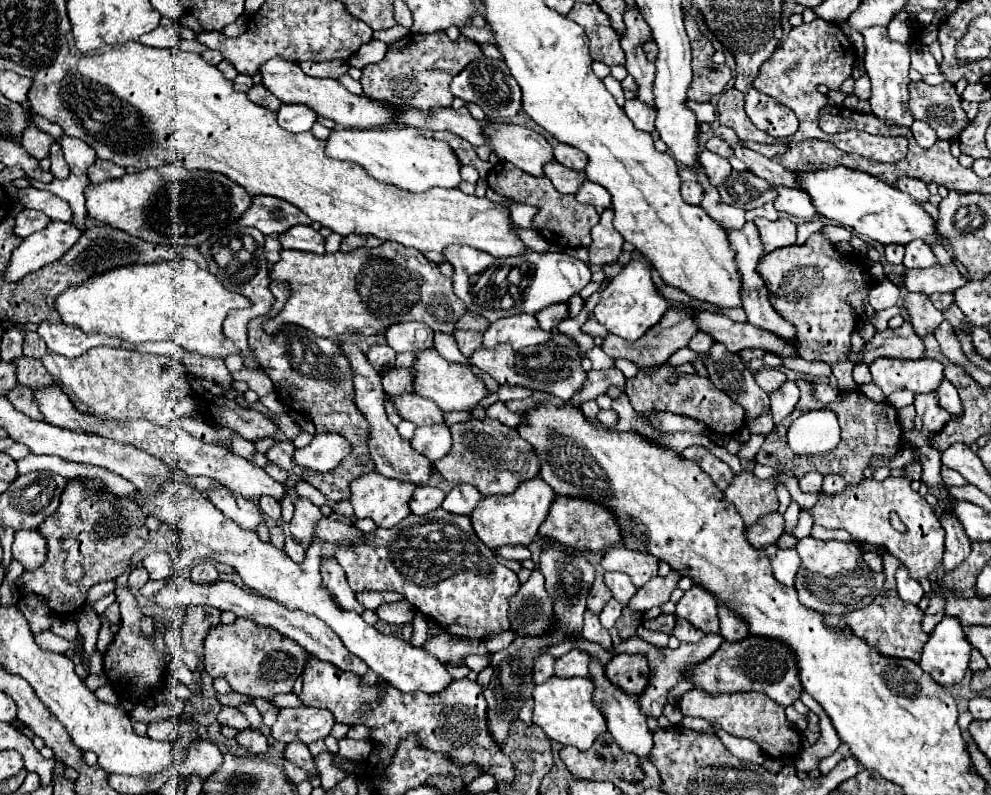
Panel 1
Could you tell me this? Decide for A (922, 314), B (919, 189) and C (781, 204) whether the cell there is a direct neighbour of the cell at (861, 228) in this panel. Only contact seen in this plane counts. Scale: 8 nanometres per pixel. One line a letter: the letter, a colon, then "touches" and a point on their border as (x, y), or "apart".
A: apart
B: touches (906, 193)
C: touches (808, 198)

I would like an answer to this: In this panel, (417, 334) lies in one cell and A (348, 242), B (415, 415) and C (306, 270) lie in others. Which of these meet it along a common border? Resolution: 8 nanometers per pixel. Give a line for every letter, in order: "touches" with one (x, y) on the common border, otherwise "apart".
A: apart
B: apart
C: touches (411, 321)

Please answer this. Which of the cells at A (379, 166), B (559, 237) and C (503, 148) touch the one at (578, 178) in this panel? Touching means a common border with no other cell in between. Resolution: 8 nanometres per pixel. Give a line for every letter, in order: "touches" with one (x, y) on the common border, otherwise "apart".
A: apart
B: touches (556, 187)
C: touches (545, 167)

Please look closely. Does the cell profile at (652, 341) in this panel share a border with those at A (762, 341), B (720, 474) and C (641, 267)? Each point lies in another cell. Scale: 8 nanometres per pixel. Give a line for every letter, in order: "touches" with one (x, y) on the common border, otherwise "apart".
A: touches (695, 320)
B: apart
C: touches (642, 334)

